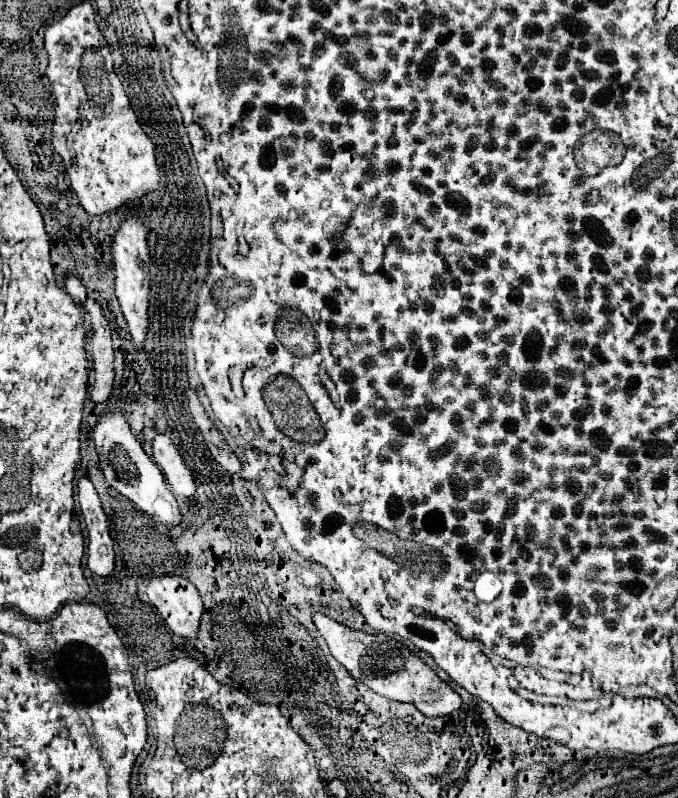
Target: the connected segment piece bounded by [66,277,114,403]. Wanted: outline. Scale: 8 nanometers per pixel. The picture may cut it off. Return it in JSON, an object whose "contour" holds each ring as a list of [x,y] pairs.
{"contour":[[[68,277],[66,291],[68,295],[72,295],[74,299],[82,303],[82,307],[88,311],[92,319],[94,329],[88,341],[88,351],[94,361],[94,383],[90,391],[94,391],[92,397],[96,403],[108,403],[112,397],[112,389],[114,389],[114,349],[112,349],[108,319],[102,311],[102,305],[94,297],[88,295],[80,279]]]}

